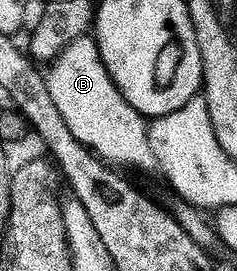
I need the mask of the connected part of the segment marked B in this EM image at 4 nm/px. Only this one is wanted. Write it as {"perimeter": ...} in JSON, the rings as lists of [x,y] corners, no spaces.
{"perimeter":[[[93,38],[72,41],[49,67],[50,71],[45,72],[46,88],[56,109],[60,109],[60,117],[64,117],[64,125],[68,125],[76,141],[90,148],[107,164],[122,169],[155,166],[154,154],[148,145],[147,120],[139,111],[132,109],[132,105],[128,105],[112,81]]]}

